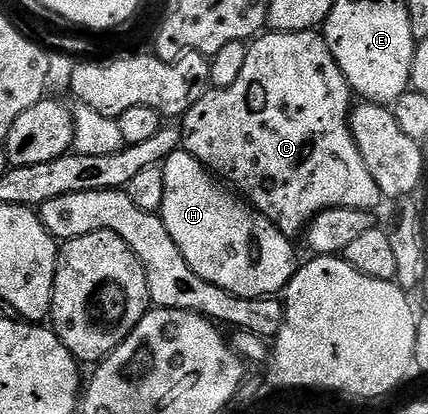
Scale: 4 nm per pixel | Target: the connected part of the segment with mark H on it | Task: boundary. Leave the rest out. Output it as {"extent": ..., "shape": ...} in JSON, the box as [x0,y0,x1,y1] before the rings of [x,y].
{"extent":[161,151,297,299],"shape":[[[188,151],[173,152],[161,166],[165,173],[163,224],[189,269],[209,285],[217,285],[237,297],[266,299],[286,292],[287,282],[297,270],[295,247],[291,244],[294,242],[289,236],[228,190]]]}

